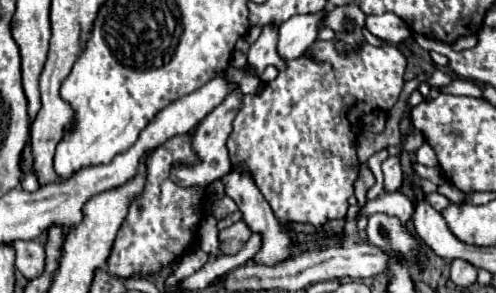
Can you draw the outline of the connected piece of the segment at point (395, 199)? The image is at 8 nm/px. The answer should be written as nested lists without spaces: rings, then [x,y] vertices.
[[[370,191],[366,205],[362,205],[358,211],[358,219],[368,217],[372,213],[388,213],[398,217],[406,225],[412,211],[414,211],[414,201],[404,193],[380,193],[376,199],[372,199],[372,191]]]

